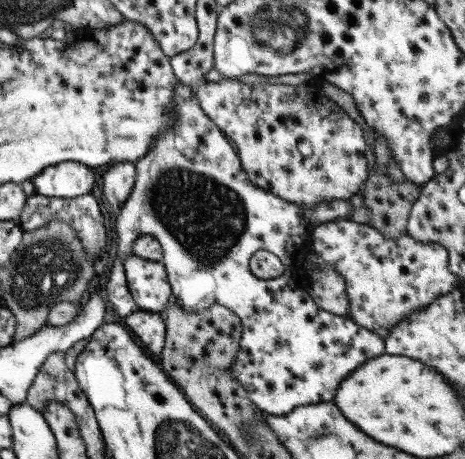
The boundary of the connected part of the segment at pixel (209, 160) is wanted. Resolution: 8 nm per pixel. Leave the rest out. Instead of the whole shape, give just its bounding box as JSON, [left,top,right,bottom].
[116,80,384,416]

